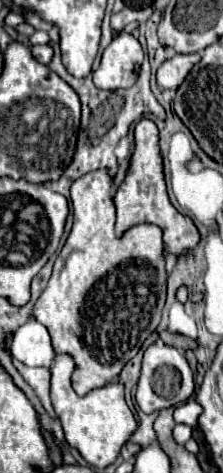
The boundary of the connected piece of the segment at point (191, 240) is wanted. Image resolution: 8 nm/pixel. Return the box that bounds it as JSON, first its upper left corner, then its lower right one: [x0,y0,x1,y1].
[114,119,200,255]

